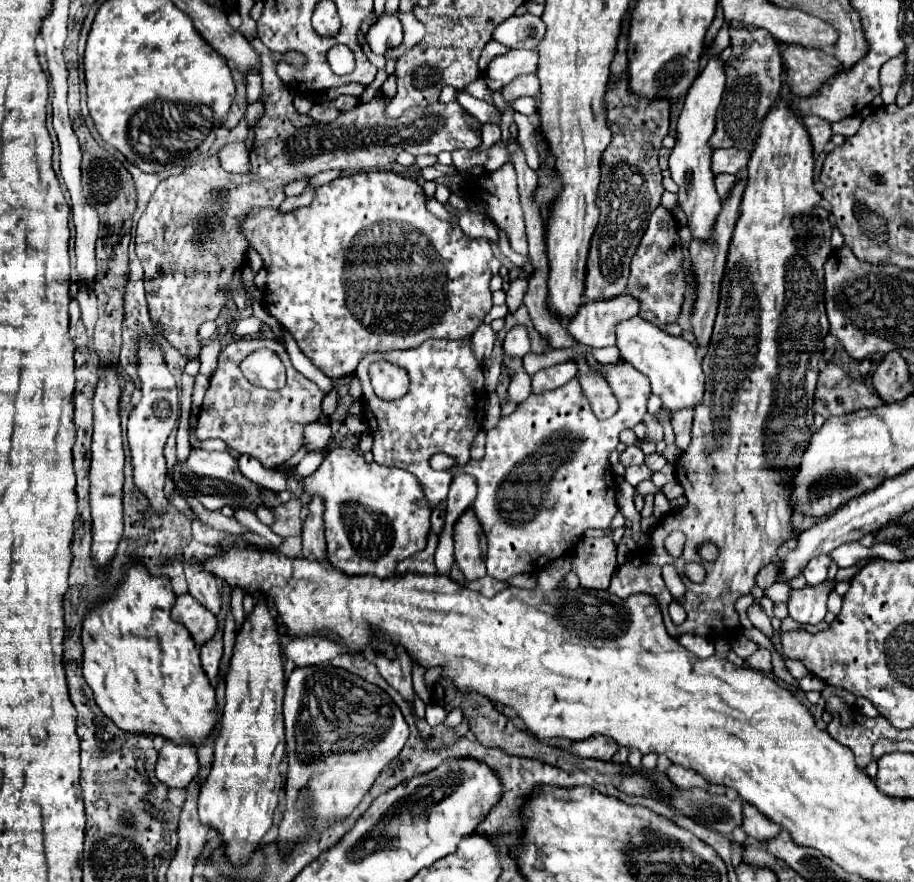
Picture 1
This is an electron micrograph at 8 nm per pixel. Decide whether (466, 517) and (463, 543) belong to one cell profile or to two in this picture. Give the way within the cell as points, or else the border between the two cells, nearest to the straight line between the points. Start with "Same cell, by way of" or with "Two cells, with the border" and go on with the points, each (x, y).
Same cell, by way of (467, 530)

